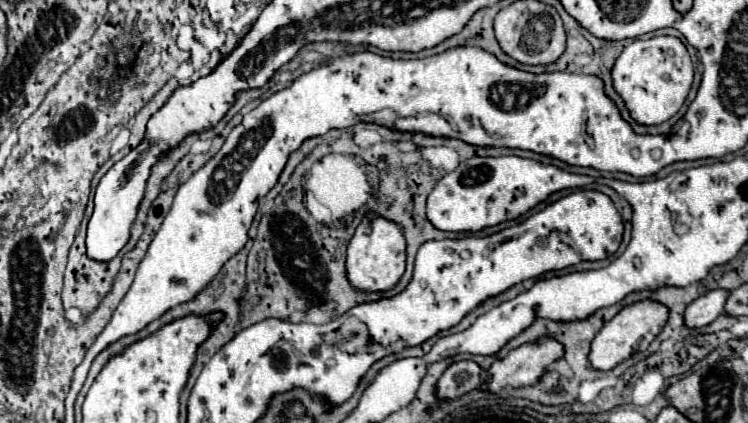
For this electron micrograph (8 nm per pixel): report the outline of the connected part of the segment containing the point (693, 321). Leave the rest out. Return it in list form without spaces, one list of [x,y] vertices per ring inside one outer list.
[[[716,289],[698,297],[698,301],[692,301],[684,313],[684,325],[690,329],[706,327],[724,311],[726,297],[728,293],[722,293],[722,289]]]

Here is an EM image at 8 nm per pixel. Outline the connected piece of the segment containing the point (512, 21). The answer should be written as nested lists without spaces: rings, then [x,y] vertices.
[[[514,1],[504,7],[494,19],[494,31],[500,49],[522,65],[552,65],[566,49],[566,33],[560,15],[554,7],[540,1]]]

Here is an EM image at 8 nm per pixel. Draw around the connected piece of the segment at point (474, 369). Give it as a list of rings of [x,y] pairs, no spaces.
[[[458,361],[452,363],[436,383],[436,399],[450,401],[458,399],[464,393],[476,389],[480,385],[480,367],[474,361]]]

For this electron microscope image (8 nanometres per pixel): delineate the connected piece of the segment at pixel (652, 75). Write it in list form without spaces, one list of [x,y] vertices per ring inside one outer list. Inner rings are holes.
[[[652,37],[632,41],[612,67],[612,83],[624,99],[630,117],[640,125],[660,125],[682,107],[692,85],[692,61],[678,37]]]

